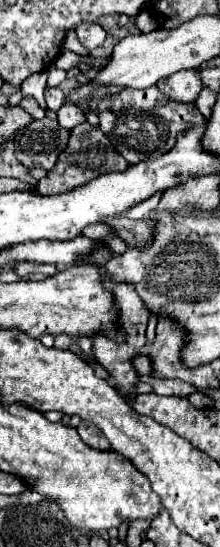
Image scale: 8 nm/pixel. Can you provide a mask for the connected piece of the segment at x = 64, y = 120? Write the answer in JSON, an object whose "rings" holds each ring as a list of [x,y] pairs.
{"rings":[[[63,104],[61,108],[59,108],[59,112],[57,112],[57,120],[59,120],[59,124],[61,124],[61,128],[65,128],[65,130],[73,130],[75,126],[79,126],[79,124],[83,124],[85,122],[85,114],[83,114],[83,110],[79,108],[79,106],[75,106],[75,104]]]}

